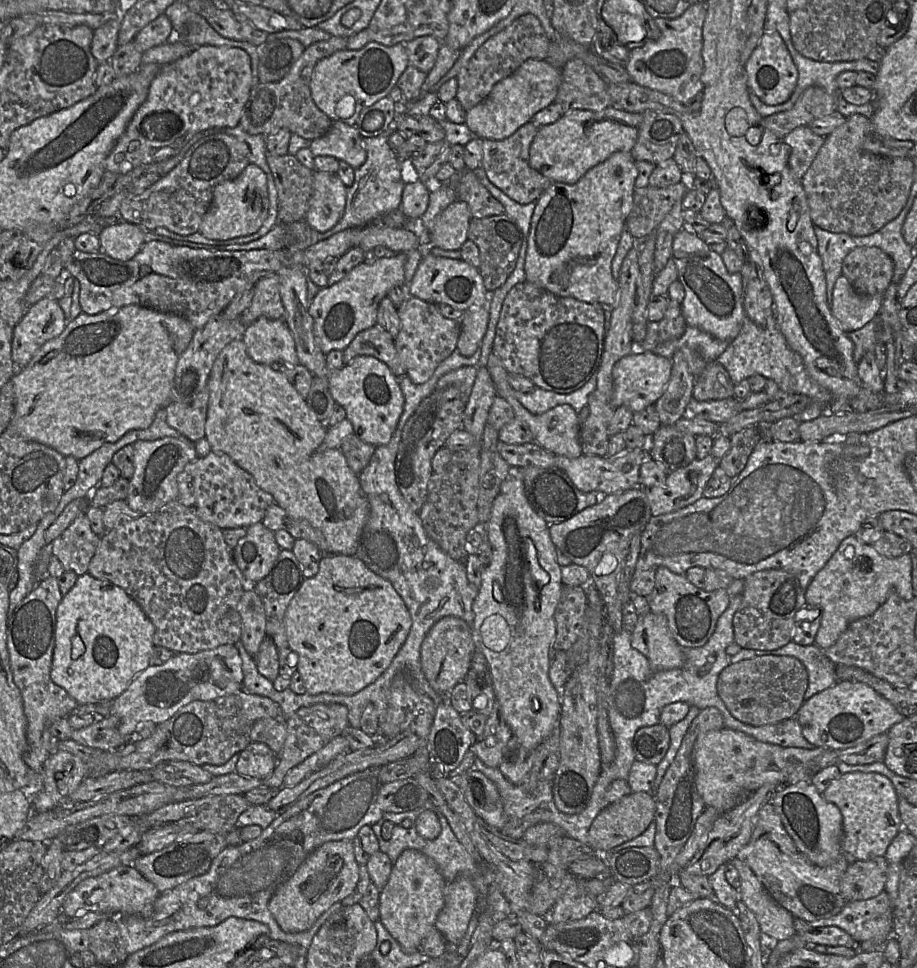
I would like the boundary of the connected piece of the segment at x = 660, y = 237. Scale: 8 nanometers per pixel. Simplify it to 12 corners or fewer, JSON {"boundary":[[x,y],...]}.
{"boundary":[[682,200],[656,229],[655,276],[672,258],[675,235],[684,228]]}

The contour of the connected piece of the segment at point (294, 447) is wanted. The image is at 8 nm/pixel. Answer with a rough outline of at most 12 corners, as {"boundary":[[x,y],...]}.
{"boundary":[[241,338],[207,382],[205,439],[328,554],[369,515],[358,474]]}

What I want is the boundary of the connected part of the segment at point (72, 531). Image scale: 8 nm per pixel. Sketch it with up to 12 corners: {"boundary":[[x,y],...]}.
{"boundary":[[83,511],[52,543],[65,571],[80,576],[100,544]]}

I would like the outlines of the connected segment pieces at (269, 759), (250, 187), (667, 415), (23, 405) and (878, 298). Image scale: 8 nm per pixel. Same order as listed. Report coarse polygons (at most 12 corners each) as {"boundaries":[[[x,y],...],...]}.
{"boundaries":[[[250,741],[239,753],[236,772],[264,779],[278,756]],[[249,163],[214,187],[198,232],[253,234],[268,208],[266,175]],[[680,351],[655,403],[661,425],[688,414],[695,377]],[[81,312],[11,378],[20,437],[80,460],[171,403],[195,328]],[[835,282],[830,310],[846,333],[874,319],[883,294]]]}

